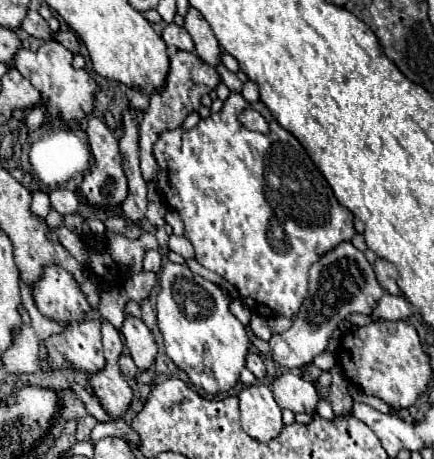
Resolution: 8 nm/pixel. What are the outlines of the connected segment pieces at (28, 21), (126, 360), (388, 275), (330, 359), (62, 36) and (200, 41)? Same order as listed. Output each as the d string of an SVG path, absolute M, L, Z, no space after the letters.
M29 10L29 12L27 12L25 22L21 24L21 30L25 30L25 32L31 34L31 36L43 38L43 40L51 40L51 38L53 38L51 28L47 26L47 22L41 18L41 14L39 14L37 10Z
M121 356L119 358L119 366L121 366L121 374L125 376L125 378L135 378L135 374L137 374L137 366L133 364L133 360L131 360L131 356Z
M377 260L377 262L373 264L373 268L375 268L375 276L377 276L379 284L381 284L389 294L401 294L399 286L397 286L399 272L397 272L397 268L395 268L391 262L387 262L387 260Z
M325 351L314 358L313 364L322 370L330 371L337 363L334 355L328 351Z
M67 30L67 32L57 32L55 34L55 40L57 42L61 42L67 50L71 50L73 54L79 54L79 40L77 40L77 36L71 32L71 30Z
M191 8L189 14L185 16L185 28L187 32L191 34L193 42L195 42L195 52L201 60L205 60L209 66L217 66L221 64L221 46L211 30L211 26L205 22L205 18L195 10Z

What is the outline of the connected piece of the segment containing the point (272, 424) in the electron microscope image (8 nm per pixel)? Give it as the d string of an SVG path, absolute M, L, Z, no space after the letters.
M263 384L245 386L239 394L241 428L259 442L273 440L281 428L281 408L277 406L271 390Z

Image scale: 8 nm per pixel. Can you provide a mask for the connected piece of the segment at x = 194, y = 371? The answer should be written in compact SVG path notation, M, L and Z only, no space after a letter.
M167 262L163 266L163 270L159 274L159 284L161 284L161 292L157 296L155 310L157 310L157 326L163 334L167 356L181 370L187 372L189 380L197 388L203 388L209 394L231 390L237 384L239 372L245 366L245 354L249 350L249 336L247 336L245 326L231 314L227 292L221 290L217 284L205 280L203 276L193 274L187 266L173 264L173 262Z

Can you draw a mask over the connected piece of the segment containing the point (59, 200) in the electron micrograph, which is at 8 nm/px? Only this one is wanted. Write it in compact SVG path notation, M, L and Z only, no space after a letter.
M55 190L55 192L49 194L49 198L51 198L51 208L57 210L59 214L63 214L63 216L79 212L79 200L77 200L75 192Z

